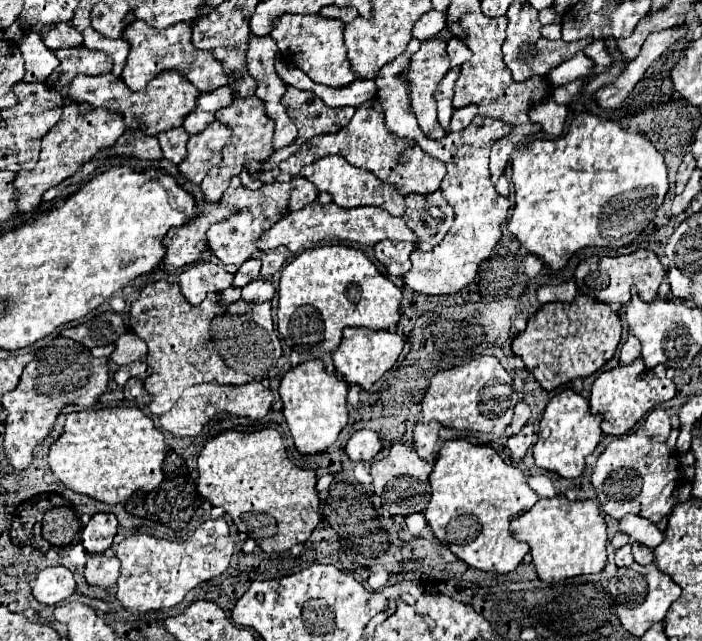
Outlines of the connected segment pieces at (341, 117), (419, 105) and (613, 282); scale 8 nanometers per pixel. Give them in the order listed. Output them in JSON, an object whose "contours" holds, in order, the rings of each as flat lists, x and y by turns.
{"contours":[[[287,87,283,105,287,115,295,121,299,129,299,137,293,141,293,149,303,145,307,139,319,133,335,133,343,128,353,117,354,107,327,107,313,91,299,91,295,87]],[[423,41,421,49,411,57,407,71,403,73,405,81,409,83,409,99,411,99,411,109,419,121,421,131,429,137,429,139,441,139,447,135,445,129,441,129,439,121,437,121,437,107,433,101,433,91,437,87,437,83,441,81,441,77,445,77,445,73,449,71,449,57,445,51,445,41]],[[639,249,623,257,603,257,603,259,589,257,581,261,575,271,575,281,577,281,579,291,583,295,595,297,601,303,629,303,631,287,639,291,639,297,645,303,651,303,657,299,657,291,663,279,665,279,665,267,661,265,659,257,649,249]]]}

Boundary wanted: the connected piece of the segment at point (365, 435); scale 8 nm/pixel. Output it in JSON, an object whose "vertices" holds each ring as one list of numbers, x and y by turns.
{"vertices":[[361,429,361,431,353,433,353,437,349,439,349,443,345,447,349,459,353,459,353,461,371,461,381,449,383,449,383,443,381,443,379,435,371,429]]}

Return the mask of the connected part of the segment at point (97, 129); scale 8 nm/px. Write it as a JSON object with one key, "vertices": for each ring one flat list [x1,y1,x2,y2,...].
{"vertices":[[73,101,65,105,63,109,63,119,59,121,57,127,53,127,45,137,43,137,43,149,41,149,41,159,33,171,21,173,21,177,15,179,17,191,21,193,19,197,19,209,21,211,35,211,41,205,41,197,47,189,57,187,63,179,71,177,77,173,77,169,91,161,101,149,113,147,117,139,127,131,127,125,121,117,121,113,113,113,109,109,93,109,87,115,79,113,79,105]]}

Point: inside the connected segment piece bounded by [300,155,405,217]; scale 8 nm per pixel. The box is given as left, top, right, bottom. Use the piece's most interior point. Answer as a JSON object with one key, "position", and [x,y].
{"position":[351,187]}

